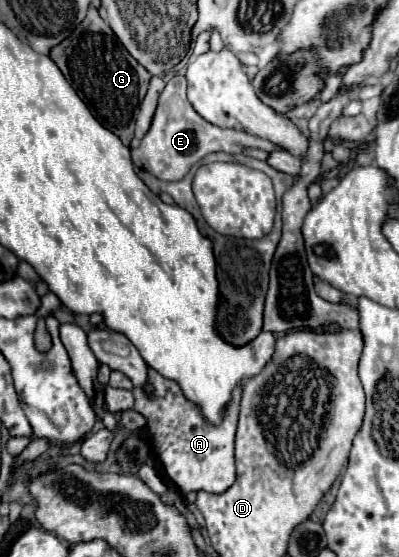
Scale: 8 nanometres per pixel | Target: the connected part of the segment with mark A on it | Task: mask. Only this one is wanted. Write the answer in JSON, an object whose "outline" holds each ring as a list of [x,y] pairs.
{"outline":[[[147,367],[147,383],[153,387],[153,391],[147,391],[143,387],[133,389],[135,397],[133,409],[147,419],[149,433],[155,441],[155,449],[159,453],[167,477],[181,489],[181,493],[201,489],[209,493],[227,491],[235,479],[233,441],[241,401],[241,383],[233,389],[231,401],[219,425],[211,425],[209,421],[205,421],[199,405],[191,403],[175,381],[163,379],[163,375],[151,367]]]}

